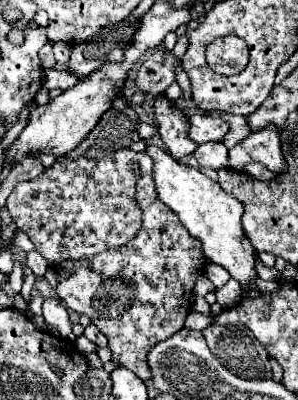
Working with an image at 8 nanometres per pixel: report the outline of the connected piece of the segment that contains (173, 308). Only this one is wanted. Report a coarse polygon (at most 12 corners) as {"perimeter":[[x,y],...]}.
{"perimeter":[[150,175],[128,245],[64,261],[58,297],[148,381],[152,345],[184,327],[200,241]]}

